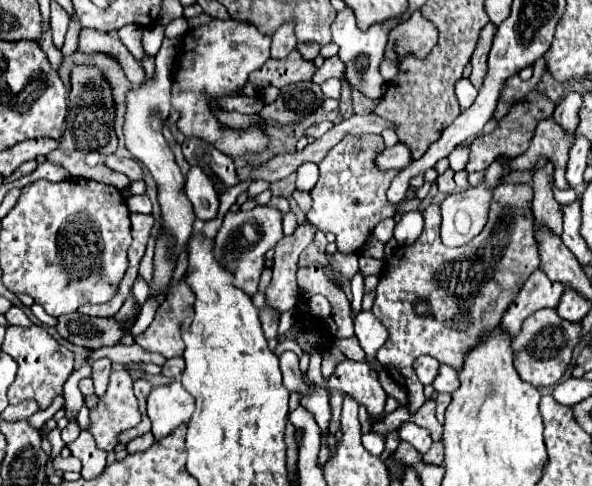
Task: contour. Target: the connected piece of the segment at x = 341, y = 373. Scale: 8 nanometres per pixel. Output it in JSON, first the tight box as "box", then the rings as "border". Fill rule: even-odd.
{"box":[329,361,387,419],"border":[[[341,361],[329,377],[329,387],[351,395],[357,403],[367,407],[371,417],[381,419],[387,395],[379,385],[377,373],[365,361]]]}

